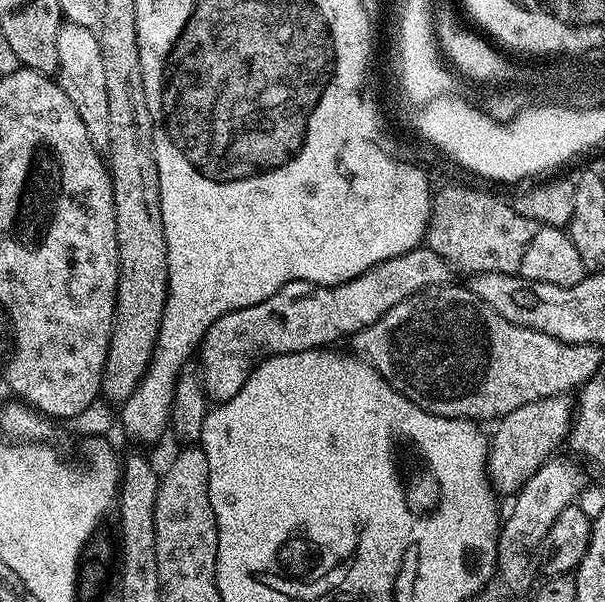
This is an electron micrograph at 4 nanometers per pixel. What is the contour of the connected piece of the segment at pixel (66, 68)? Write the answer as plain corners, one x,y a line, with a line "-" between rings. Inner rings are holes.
63,21
62,27
56,32
56,56
56,81
68,96
68,100
76,104
76,112
80,112
84,128
88,128
92,144
99,148
109,147
108,88
104,81
104,56
100,56
97,33
88,27
81,27
80,24

